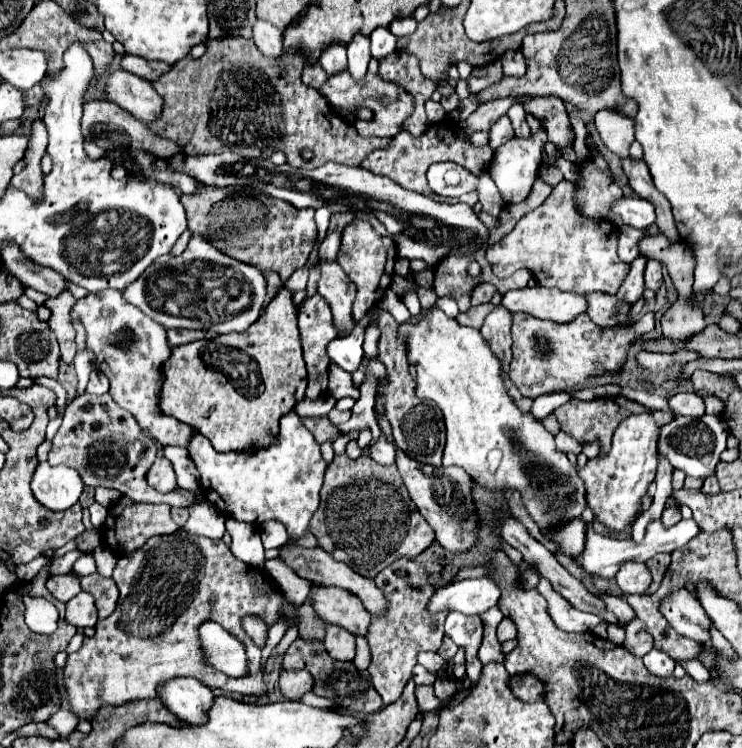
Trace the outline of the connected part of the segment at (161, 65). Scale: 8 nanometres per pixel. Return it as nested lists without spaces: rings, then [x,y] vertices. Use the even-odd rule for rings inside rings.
[[[124,55],[122,57],[122,69],[142,77],[142,79],[148,79],[148,81],[156,81],[158,77],[162,77],[164,73],[168,73],[172,69],[170,63],[164,63],[164,61],[146,61],[142,57],[134,57],[134,55]]]

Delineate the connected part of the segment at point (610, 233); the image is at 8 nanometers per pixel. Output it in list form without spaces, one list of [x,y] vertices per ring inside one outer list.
[[[560,181],[538,209],[524,215],[508,235],[488,247],[486,259],[500,279],[510,277],[518,269],[528,269],[542,287],[558,287],[578,295],[616,295],[628,275],[628,263],[618,259],[616,245],[618,229],[614,223],[582,217],[574,205],[574,183]]]

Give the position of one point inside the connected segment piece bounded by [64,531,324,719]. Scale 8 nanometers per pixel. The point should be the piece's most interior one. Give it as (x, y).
(172, 584)

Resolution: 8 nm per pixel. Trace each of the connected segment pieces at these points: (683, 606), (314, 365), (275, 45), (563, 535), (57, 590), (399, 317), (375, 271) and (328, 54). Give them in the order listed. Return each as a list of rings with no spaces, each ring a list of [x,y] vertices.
[[[676,587],[670,595],[666,595],[660,603],[660,613],[666,617],[666,621],[676,633],[694,639],[704,647],[712,647],[712,619],[708,617],[700,601],[686,587]]]
[[[318,293],[304,301],[298,314],[298,327],[301,343],[304,343],[304,361],[306,361],[306,369],[308,369],[306,397],[308,399],[318,399],[320,395],[324,395],[328,391],[328,365],[330,365],[330,359],[328,359],[328,353],[326,353],[326,347],[336,337],[329,305]]]
[[[258,19],[252,27],[254,35],[254,43],[260,47],[260,51],[266,57],[280,57],[286,49],[284,49],[284,31],[274,27],[272,23],[266,23],[262,19]]]
[[[574,519],[568,521],[566,525],[562,525],[558,531],[554,531],[552,535],[548,535],[550,539],[554,539],[556,543],[562,545],[562,551],[570,557],[578,555],[578,551],[582,551],[584,547],[584,539],[586,539],[586,523],[584,519]]]
[[[74,573],[68,575],[58,575],[58,577],[50,577],[46,583],[48,591],[62,603],[68,603],[74,595],[78,595],[82,591],[80,587],[80,579]]]
[[[386,291],[384,293],[384,297],[382,297],[382,301],[380,301],[380,305],[382,305],[382,309],[384,311],[388,311],[396,321],[406,321],[406,317],[410,317],[410,311],[406,309],[406,305],[394,295],[394,291]]]
[[[352,219],[344,231],[342,231],[342,247],[338,253],[338,263],[344,269],[344,273],[350,277],[350,281],[356,285],[356,299],[352,305],[352,319],[364,317],[364,313],[380,299],[380,293],[388,289],[390,277],[394,275],[394,263],[396,263],[396,243],[390,237],[378,235],[370,223],[362,219]]]
[[[332,43],[326,47],[326,51],[322,53],[322,59],[320,59],[322,67],[326,69],[328,75],[334,75],[338,71],[344,71],[346,69],[346,43]]]

